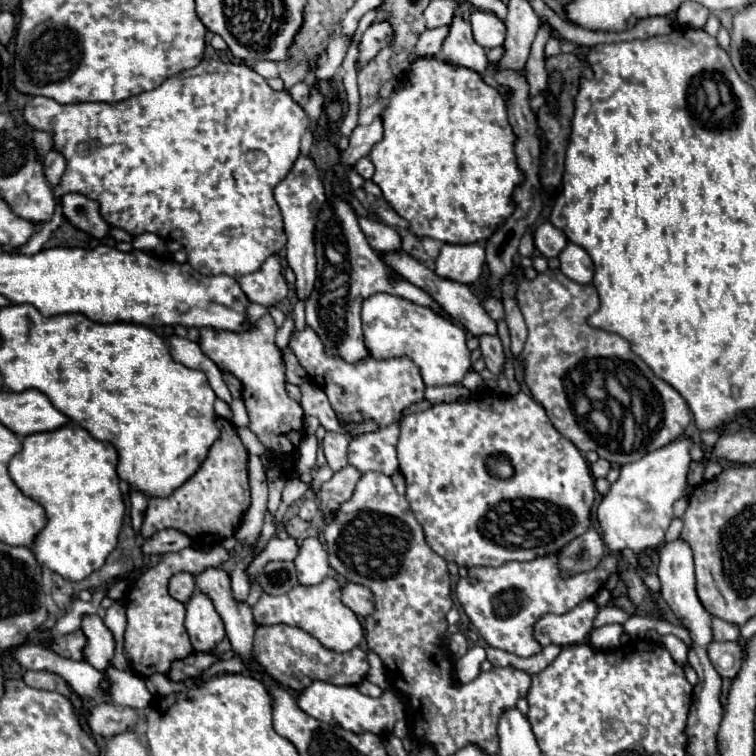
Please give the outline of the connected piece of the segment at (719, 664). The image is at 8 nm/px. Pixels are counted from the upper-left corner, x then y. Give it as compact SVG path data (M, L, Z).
M711 642L707 646L707 654L711 664L715 666L715 670L725 676L725 678L735 678L741 662L743 662L743 650L739 648L737 642Z

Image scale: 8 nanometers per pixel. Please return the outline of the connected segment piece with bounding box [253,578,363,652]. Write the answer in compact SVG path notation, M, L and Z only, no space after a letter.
M325 578L317 586L295 586L291 592L281 596L263 594L259 602L253 606L253 616L257 626L269 624L289 624L297 626L311 636L315 636L325 648L333 652L347 652L361 644L363 640L363 626L355 612L341 602L341 586L335 578Z

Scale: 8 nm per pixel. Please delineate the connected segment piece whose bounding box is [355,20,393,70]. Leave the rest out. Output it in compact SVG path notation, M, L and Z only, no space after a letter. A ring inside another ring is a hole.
M383 20L373 22L373 24L365 30L365 34L363 34L361 42L359 42L359 56L357 56L357 60L355 60L357 70L363 68L369 60L373 60L373 58L377 56L377 52L379 52L381 48L389 46L391 42L393 42L393 30L391 30L391 26L389 26L387 22L383 22Z

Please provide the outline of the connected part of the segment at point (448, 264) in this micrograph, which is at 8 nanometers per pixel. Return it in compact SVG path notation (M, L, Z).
M445 244L435 262L435 274L459 284L473 284L485 264L485 250L479 244Z

